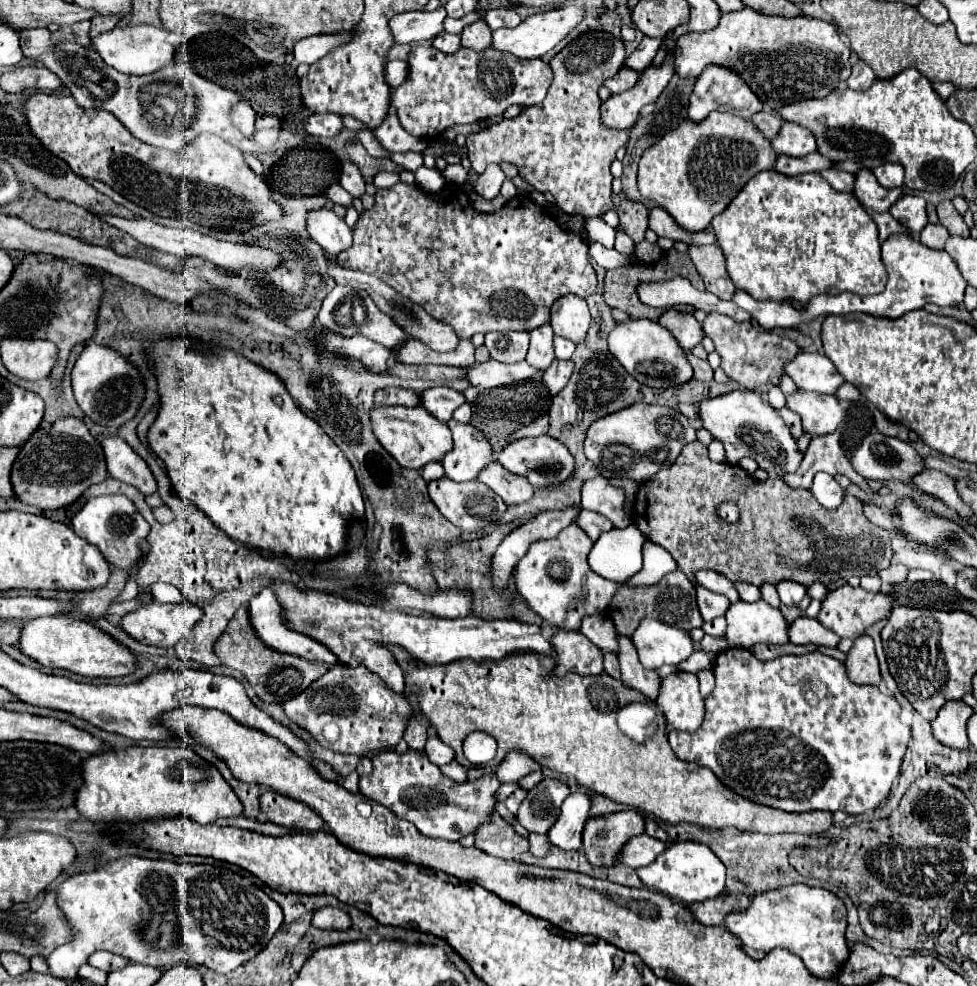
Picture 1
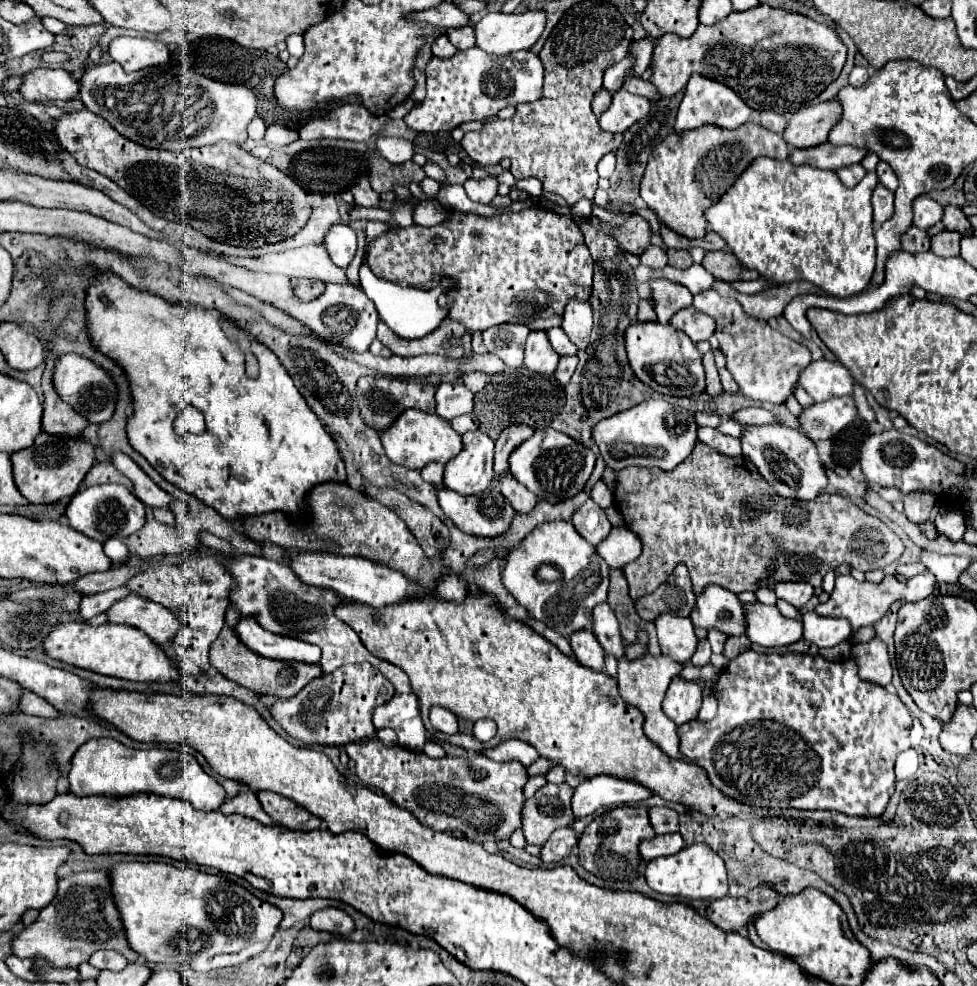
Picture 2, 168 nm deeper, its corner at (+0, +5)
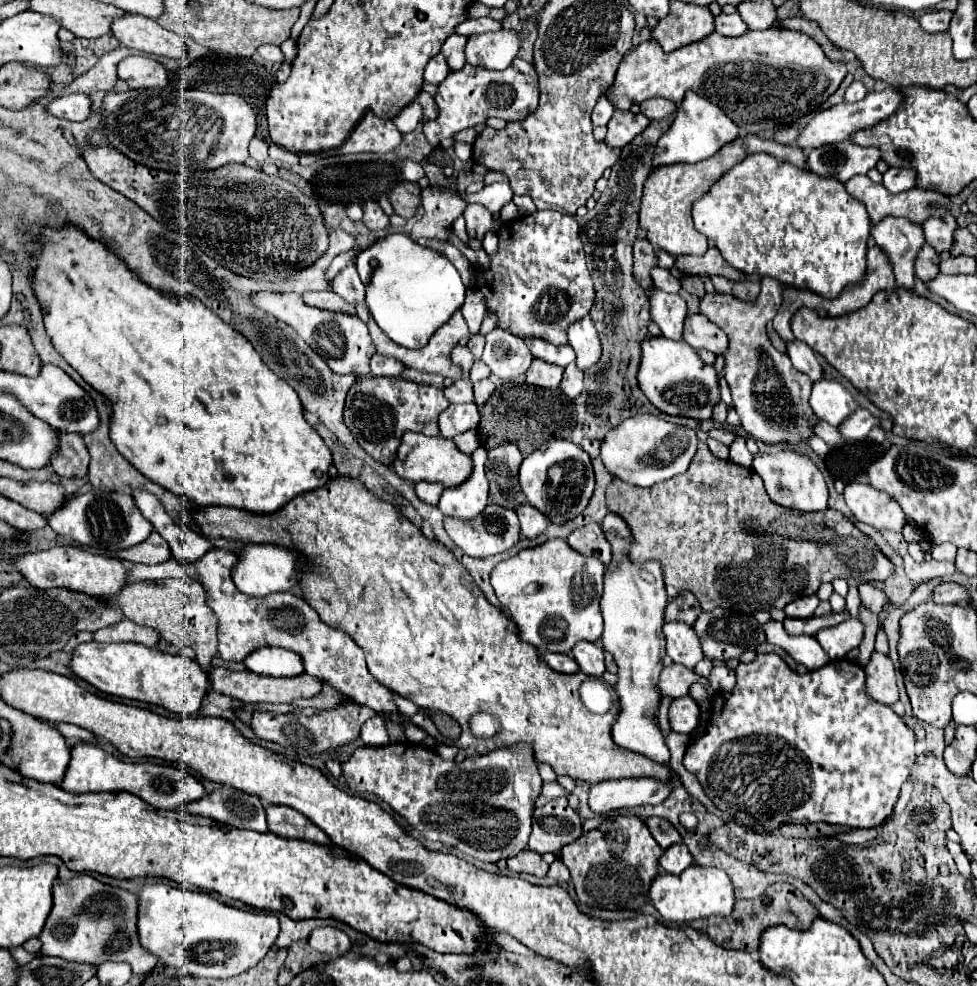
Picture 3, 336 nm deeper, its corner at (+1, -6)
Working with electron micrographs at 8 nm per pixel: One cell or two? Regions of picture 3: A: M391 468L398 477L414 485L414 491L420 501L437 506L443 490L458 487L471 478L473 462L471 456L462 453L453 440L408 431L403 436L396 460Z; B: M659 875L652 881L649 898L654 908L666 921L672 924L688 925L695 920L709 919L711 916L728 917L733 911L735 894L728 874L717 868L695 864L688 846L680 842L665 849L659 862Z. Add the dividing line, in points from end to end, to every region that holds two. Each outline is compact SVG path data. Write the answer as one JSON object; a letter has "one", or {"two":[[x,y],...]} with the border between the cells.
{"A":{"two":[[414,485],[418,481],[437,482],[445,488]]},"B":{"two":[[694,864],[692,863],[677,874],[663,870],[660,871]]}}

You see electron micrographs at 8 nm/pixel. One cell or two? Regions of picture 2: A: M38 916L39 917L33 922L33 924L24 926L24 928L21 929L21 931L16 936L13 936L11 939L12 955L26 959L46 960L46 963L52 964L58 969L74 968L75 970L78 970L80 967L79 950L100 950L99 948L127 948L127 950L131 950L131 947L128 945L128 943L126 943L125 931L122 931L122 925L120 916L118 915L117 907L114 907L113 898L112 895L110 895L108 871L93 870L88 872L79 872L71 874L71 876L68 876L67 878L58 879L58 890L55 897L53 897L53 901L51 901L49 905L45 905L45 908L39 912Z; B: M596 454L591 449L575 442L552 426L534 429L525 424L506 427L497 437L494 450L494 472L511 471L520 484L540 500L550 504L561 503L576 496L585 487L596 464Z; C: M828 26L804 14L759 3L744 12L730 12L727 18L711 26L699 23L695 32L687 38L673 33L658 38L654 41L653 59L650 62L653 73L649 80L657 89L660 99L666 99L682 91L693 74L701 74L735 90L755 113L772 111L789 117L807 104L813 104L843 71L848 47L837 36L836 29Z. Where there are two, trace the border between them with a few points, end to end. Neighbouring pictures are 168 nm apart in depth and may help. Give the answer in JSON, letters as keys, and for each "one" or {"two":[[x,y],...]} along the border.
{"A":"one","B":{"two":[[535,429],[508,456],[509,470]]},"C":"one"}

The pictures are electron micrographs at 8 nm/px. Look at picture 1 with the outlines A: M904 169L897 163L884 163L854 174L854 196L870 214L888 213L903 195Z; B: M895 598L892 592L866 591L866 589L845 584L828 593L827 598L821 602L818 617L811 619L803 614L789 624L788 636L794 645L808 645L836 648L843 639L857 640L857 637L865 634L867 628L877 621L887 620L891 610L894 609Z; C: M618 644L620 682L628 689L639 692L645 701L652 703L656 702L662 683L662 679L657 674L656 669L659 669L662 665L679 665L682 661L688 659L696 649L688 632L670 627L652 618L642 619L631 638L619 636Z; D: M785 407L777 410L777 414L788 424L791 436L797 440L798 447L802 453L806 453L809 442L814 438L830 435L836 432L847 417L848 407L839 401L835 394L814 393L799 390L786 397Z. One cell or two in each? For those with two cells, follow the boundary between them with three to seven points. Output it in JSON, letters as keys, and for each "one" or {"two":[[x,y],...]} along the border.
{"A":{"two":[[872,170],[873,176],[886,188],[901,188]]},"B":{"two":[[815,618],[828,628],[841,638]]},"C":{"two":[[629,638],[632,640],[637,651],[638,660],[646,668],[655,670]]},"D":{"two":[[786,406],[795,412],[800,419],[802,432],[797,440]]}}

